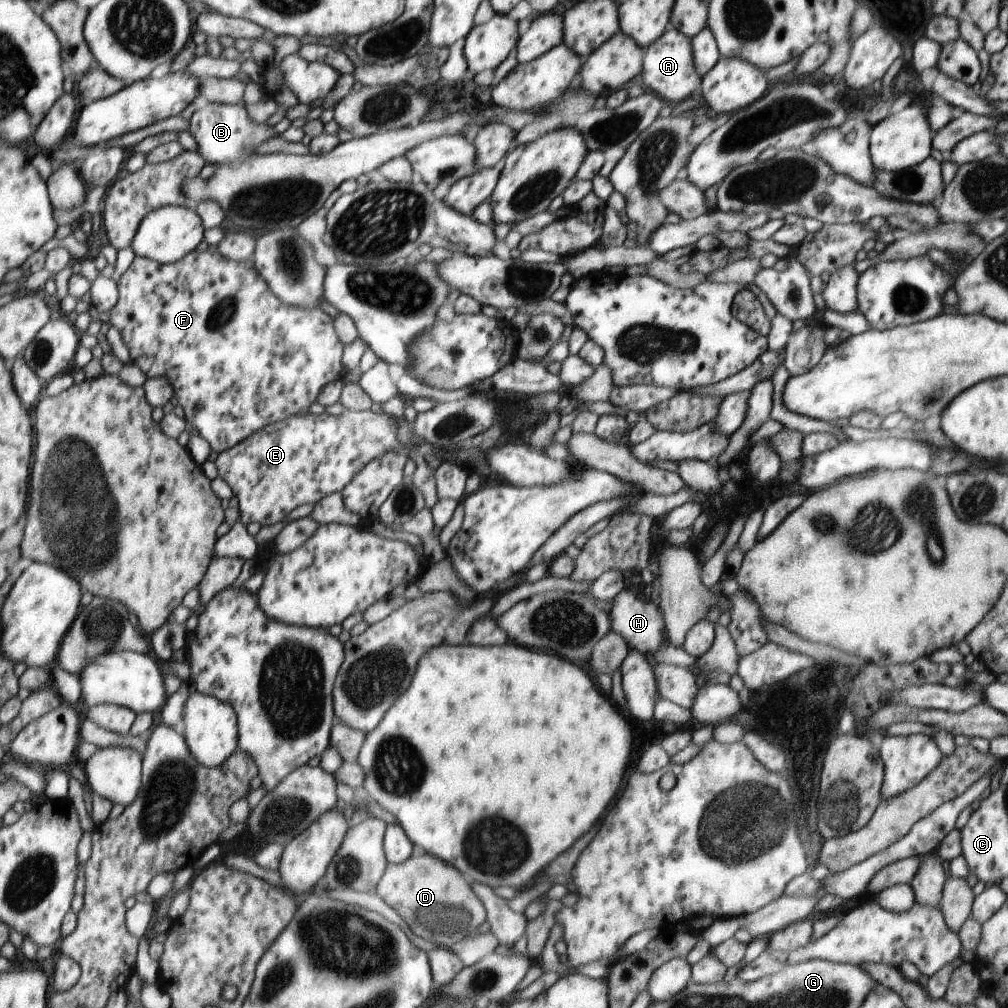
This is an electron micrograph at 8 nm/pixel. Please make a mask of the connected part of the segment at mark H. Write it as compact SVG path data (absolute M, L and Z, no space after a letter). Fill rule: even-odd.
M621 589L621 592L613 598L610 612L612 613L613 632L623 638L628 651L639 650L641 654L645 654L649 658L664 643L663 630L666 628L664 615L653 602L645 602L645 600L639 598L639 594L634 595L627 589Z

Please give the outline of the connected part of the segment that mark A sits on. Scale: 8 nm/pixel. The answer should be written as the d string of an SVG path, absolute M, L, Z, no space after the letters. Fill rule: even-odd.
M669 25L655 43L645 47L644 71L640 76L642 84L666 103L676 104L687 96L691 97L693 90L699 86L697 72L691 64L691 43L684 33Z

